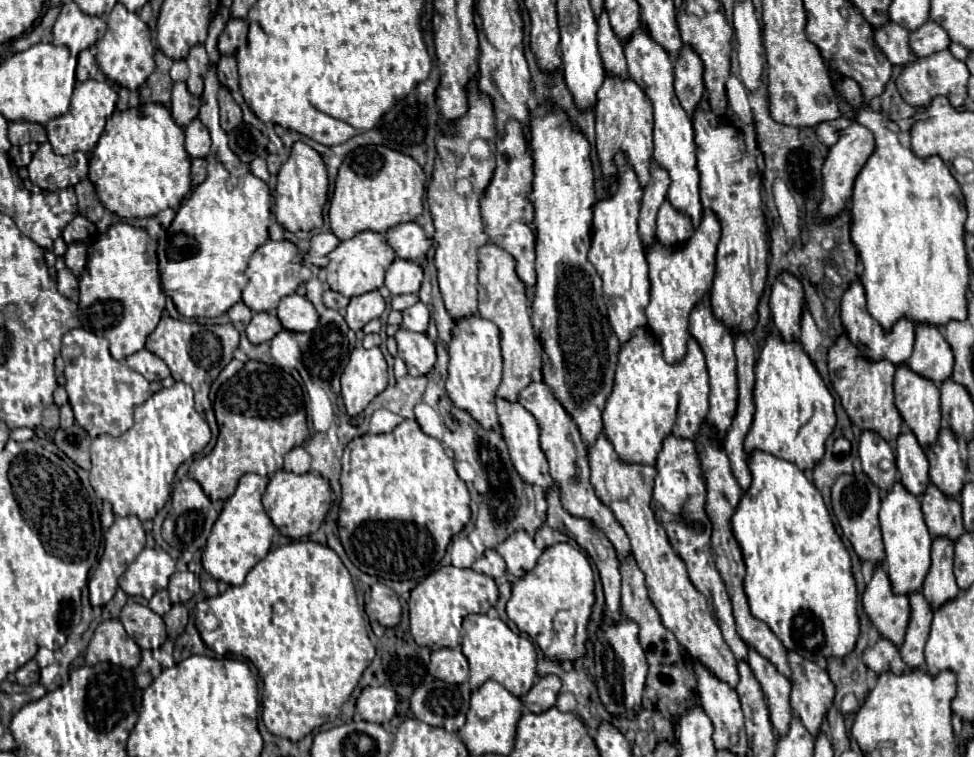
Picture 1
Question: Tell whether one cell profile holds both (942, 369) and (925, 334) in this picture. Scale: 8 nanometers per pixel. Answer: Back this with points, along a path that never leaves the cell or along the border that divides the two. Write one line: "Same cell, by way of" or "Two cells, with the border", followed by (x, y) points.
Same cell, by way of (943, 368), (934, 353)

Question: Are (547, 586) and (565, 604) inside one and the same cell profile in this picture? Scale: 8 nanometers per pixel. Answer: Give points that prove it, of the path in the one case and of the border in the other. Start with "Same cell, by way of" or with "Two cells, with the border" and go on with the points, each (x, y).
Same cell, by way of (561, 606)

